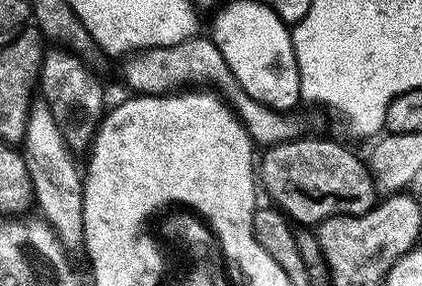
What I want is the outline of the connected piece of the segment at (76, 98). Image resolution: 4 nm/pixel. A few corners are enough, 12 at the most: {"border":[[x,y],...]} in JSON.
{"border":[[67,48],[45,51],[38,86],[68,147],[91,149],[104,88]]}

